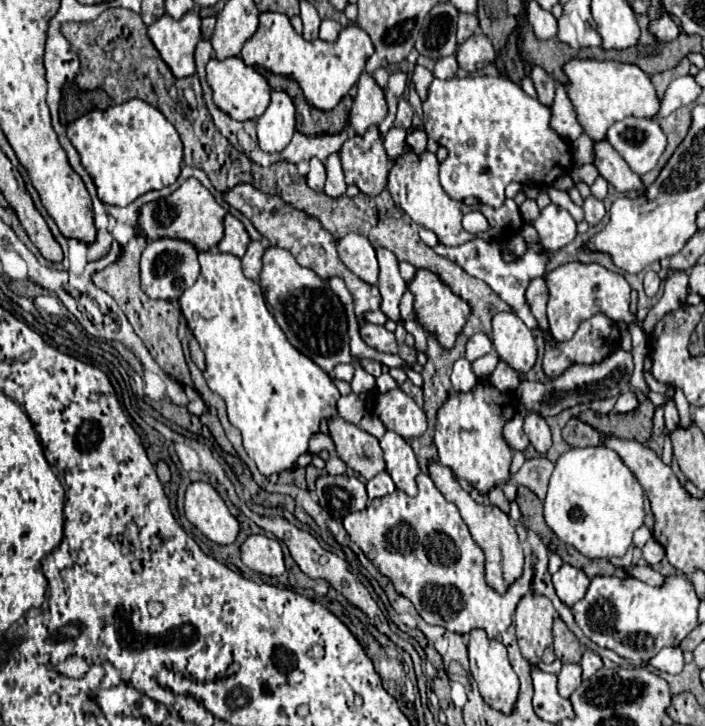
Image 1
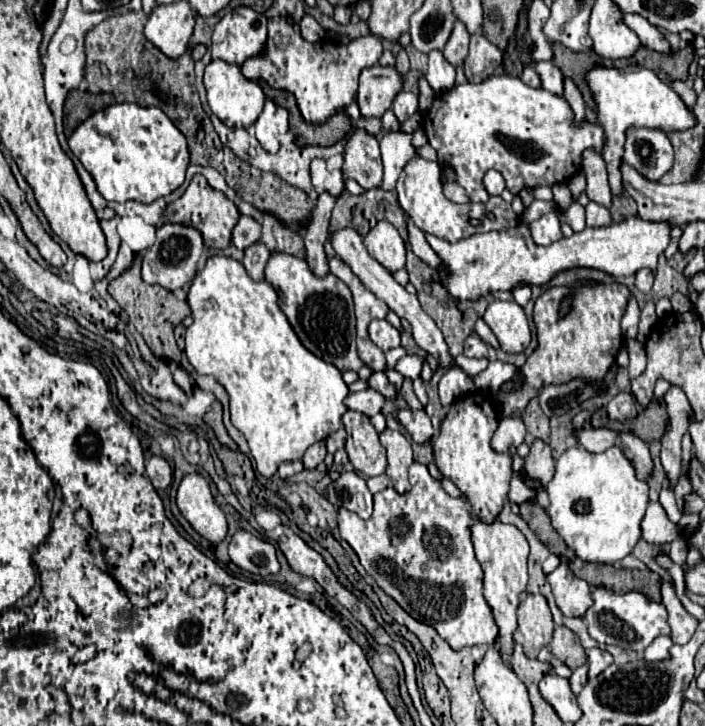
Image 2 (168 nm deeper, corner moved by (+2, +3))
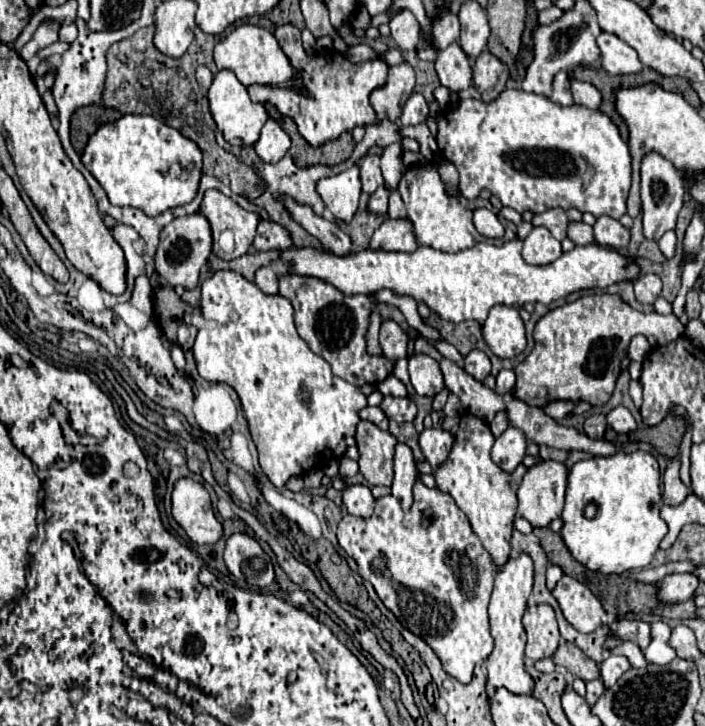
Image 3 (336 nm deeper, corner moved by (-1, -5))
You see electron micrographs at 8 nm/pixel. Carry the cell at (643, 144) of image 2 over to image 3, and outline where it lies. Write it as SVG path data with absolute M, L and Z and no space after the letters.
M647 152L641 160L641 200L643 200L643 234L659 240L667 230L675 228L677 214L683 206L683 178L673 162L657 152Z

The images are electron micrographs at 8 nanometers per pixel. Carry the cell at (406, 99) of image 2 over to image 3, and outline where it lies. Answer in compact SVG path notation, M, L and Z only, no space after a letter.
M411 94L403 106L403 114L399 120L403 126L417 126L425 122L427 114L429 114L429 104L425 102L425 98L421 94Z

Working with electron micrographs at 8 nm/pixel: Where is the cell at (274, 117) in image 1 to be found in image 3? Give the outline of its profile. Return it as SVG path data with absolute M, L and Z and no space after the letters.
M269 118L253 148L257 150L257 154L263 162L273 164L273 162L279 162L285 156L289 146L291 146L291 140L289 140L287 132L273 118Z

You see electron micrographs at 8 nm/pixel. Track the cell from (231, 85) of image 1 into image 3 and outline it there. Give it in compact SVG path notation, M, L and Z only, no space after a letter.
M221 70L219 74L215 74L207 98L209 98L209 108L213 114L213 120L217 122L217 128L223 132L223 136L229 144L251 146L257 142L259 132L261 132L263 124L267 122L269 114L267 114L263 104L251 102L247 88L237 80L237 76L231 70Z

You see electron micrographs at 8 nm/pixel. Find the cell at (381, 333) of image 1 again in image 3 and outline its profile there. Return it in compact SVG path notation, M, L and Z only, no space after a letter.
M385 320L381 324L381 334L379 334L379 344L383 348L383 354L387 360L399 360L407 356L407 334L393 322Z

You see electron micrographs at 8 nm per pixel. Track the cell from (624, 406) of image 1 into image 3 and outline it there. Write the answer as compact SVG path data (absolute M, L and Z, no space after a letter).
M617 406L607 414L607 424L615 432L633 432L637 428L633 414L625 406Z

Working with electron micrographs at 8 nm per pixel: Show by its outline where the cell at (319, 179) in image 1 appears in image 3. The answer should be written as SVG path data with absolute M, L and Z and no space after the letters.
M353 166L337 176L327 176L317 182L317 194L323 198L325 206L335 214L335 218L349 222L357 212L361 182L359 168Z

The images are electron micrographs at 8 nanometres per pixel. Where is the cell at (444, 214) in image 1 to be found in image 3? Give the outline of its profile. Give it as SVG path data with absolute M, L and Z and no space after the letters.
M435 166L407 168L405 174L401 176L397 192L401 194L401 198L405 202L405 208L407 208L407 214L409 214L409 220L413 224L417 240L421 244L431 246L431 248L437 248L437 250L443 250L443 252L459 252L459 250L471 248L477 242L501 244L501 242L509 242L509 240L517 238L517 226L511 220L505 220L501 214L497 214L497 216L499 216L501 224L505 226L505 236L503 238L487 238L487 236L479 234L475 230L475 226L473 226L473 212L475 212L477 204L479 204L479 208L483 206L483 208L493 210L491 202L483 200L483 198L469 202L463 196L459 196L459 198L447 196L445 188L443 188L443 182L441 182Z

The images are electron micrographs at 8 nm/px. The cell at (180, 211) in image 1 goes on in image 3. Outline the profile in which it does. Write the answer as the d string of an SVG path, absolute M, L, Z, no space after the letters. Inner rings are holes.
M207 190L203 196L203 202L199 206L199 214L203 214L213 232L213 254L217 254L223 260L233 260L243 256L253 242L255 228L259 224L259 214L257 212L247 212L243 210L237 202L233 202L229 196L221 194L219 190ZM231 230L235 236L235 250L233 252L223 252L219 242L221 232Z

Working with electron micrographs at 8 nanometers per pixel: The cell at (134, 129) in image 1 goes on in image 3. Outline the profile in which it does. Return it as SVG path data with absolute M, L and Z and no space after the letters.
M125 114L117 122L99 126L89 138L81 162L103 186L113 206L133 206L147 216L191 202L201 178L197 144L153 116Z

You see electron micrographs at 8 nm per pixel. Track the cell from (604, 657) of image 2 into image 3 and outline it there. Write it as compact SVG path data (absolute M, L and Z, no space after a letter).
M609 656L607 660L603 660L599 664L599 670L601 670L601 680L605 684L605 688L613 686L627 670L629 670L629 660L625 656Z

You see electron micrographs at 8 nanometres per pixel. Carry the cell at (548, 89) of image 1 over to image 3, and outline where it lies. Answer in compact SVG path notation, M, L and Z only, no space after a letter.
M561 70L559 74L555 74L553 78L553 94L551 100L563 106L571 106L573 98L571 98L571 90L569 90L569 76L565 70Z

